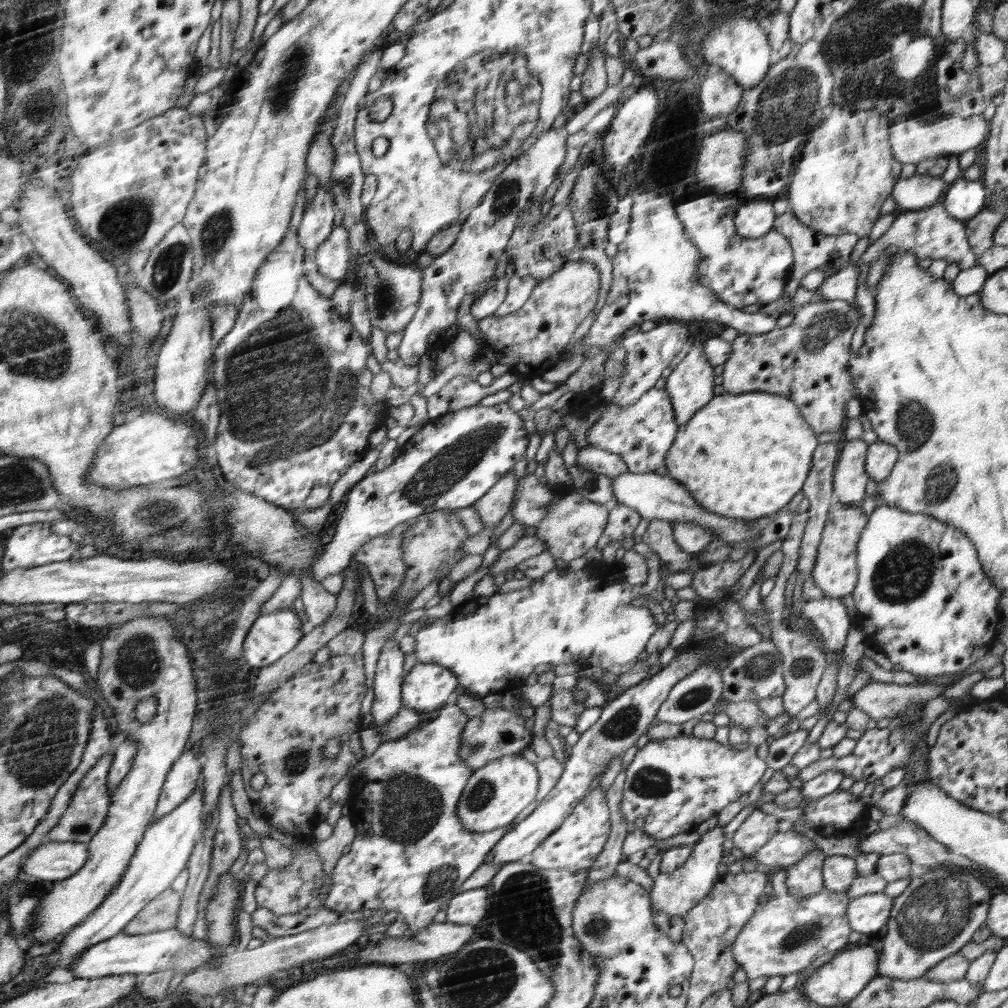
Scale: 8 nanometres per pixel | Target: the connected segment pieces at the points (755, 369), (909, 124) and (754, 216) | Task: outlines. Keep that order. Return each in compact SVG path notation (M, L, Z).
M828 300L808 303L794 312L794 320L787 328L751 335L742 333L731 342L731 358L724 364L721 384L726 393L768 392L779 393L795 401L803 419L815 432L836 432L846 420L846 402L852 398L850 376L846 364L850 362L850 342L858 326L858 309L846 300Z
M982 115L970 117L944 116L936 121L912 118L912 120L893 124L890 143L897 161L902 164L917 165L927 158L934 158L941 154L960 154L970 150L970 148L982 148L989 135L988 127L990 128L990 122L986 121Z
M755 200L742 203L736 211L734 224L736 231L742 237L760 238L771 231L777 218L770 202L756 202Z

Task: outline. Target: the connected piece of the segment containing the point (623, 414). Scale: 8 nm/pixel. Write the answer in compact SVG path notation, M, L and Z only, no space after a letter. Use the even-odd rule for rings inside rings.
M652 387L626 408L611 401L606 407L608 411L588 430L588 446L617 454L632 473L652 472L656 466L660 466L666 452L669 452L668 448L673 446L672 440L678 430L674 405L668 393L664 389Z

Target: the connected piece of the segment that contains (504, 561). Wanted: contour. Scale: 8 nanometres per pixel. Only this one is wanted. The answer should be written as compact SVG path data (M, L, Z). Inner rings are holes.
M524 536L518 540L514 546L502 551L498 554L498 559L490 565L486 576L493 576L503 574L506 570L520 564L528 558L534 558L540 554L546 553L548 548L544 544L544 540L536 536Z

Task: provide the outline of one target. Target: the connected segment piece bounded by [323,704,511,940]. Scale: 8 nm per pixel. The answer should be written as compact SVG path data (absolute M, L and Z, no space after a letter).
M449 704L438 712L437 717L408 734L382 740L370 757L362 759L353 768L352 788L346 802L350 807L348 816L356 827L356 836L335 864L331 889L323 903L324 907L341 913L394 910L409 926L404 934L408 940L433 923L435 914L484 864L490 852L511 829L508 825L481 833L464 828L458 815L458 805L473 770L468 768L459 752L463 750L461 739L470 717L455 704Z

